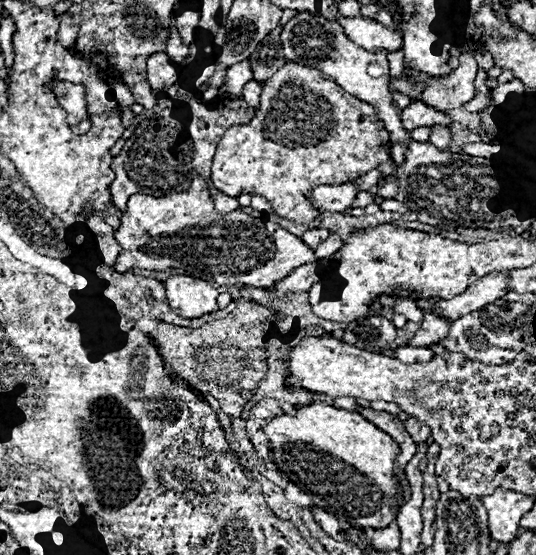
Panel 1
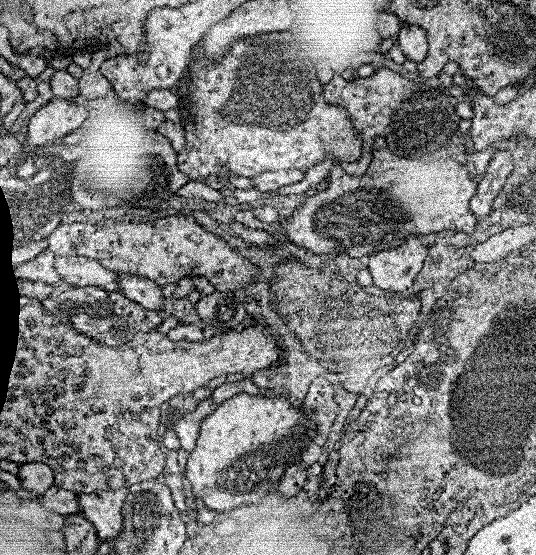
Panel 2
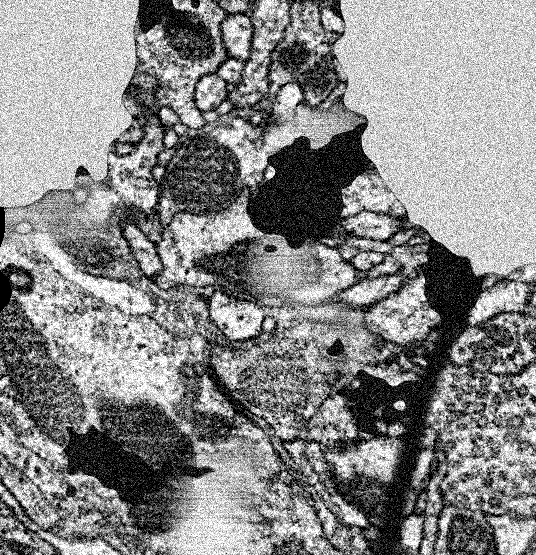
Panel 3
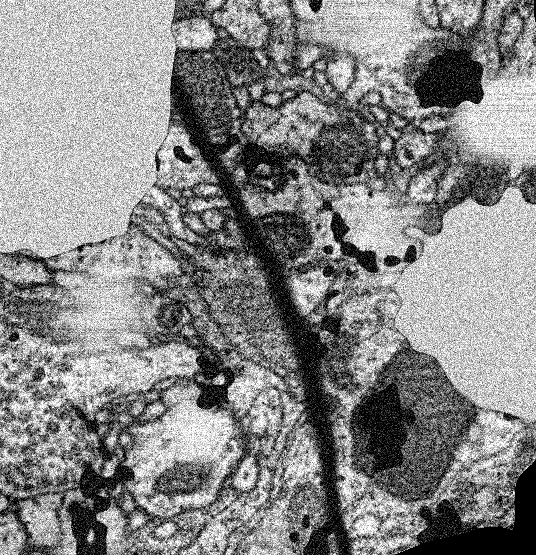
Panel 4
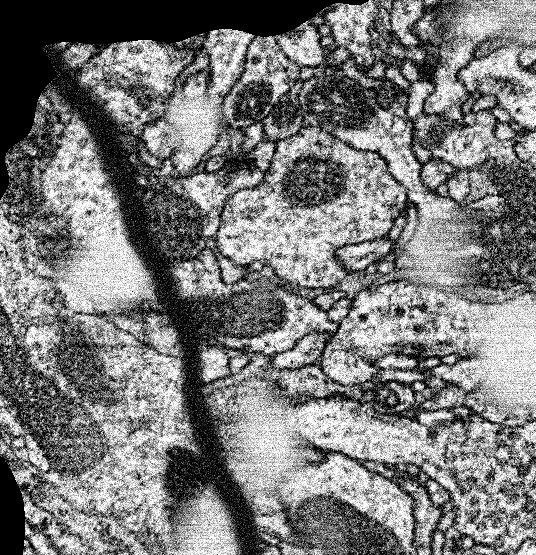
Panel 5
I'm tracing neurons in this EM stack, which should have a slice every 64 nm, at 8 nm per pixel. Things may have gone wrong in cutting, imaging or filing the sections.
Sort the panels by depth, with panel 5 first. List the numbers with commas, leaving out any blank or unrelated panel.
5, 1, 3, 2, 4

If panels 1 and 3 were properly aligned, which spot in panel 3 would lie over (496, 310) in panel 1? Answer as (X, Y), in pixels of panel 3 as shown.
(505, 325)

